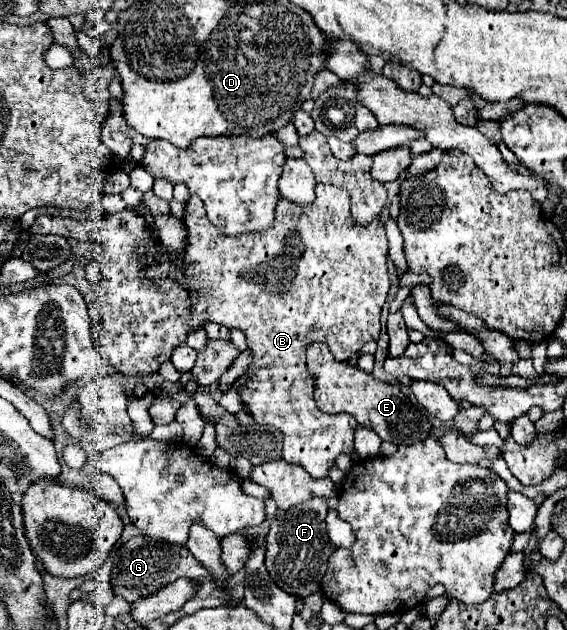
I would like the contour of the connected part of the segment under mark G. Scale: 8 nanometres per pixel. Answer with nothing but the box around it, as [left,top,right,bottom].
[111,536,209,602]

